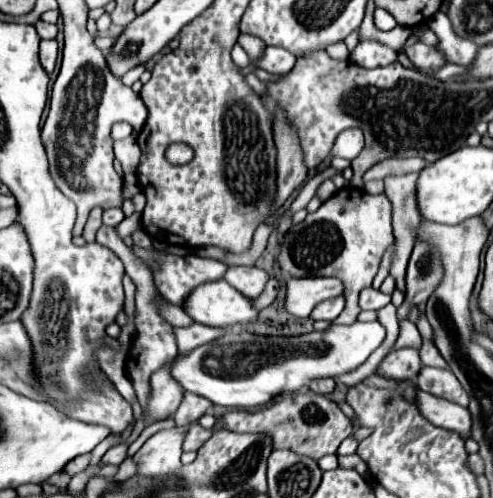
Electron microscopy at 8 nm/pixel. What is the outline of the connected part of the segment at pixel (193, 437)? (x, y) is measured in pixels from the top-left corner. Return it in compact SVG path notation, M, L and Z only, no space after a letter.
M194 423L194 425L190 427L190 431L186 433L182 451L198 451L198 449L212 437L212 433L214 433L214 429L204 429L204 427L200 427L198 423Z

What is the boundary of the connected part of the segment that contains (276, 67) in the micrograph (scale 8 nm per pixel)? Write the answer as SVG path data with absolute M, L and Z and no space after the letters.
M266 47L264 57L258 61L258 67L270 73L282 75L282 73L288 73L294 67L294 63L296 63L296 57L290 55L290 51L280 49L280 47Z

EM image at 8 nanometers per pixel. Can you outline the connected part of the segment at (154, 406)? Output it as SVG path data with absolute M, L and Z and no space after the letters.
M166 363L158 371L154 371L154 375L150 379L152 393L150 393L150 401L146 407L150 421L166 419L168 415L172 415L184 397L184 389L172 377L172 367L174 367L174 363Z

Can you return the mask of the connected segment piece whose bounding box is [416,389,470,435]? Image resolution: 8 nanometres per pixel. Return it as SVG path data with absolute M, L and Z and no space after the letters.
M416 389L416 401L420 413L436 427L444 427L456 433L470 433L470 413L466 407L454 405L446 399L434 397L422 389Z

